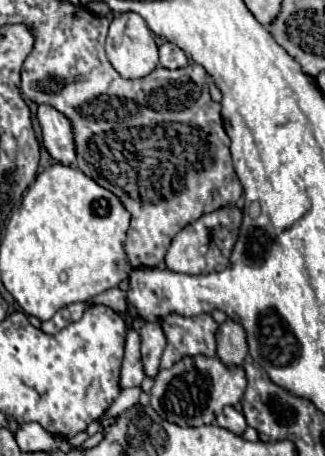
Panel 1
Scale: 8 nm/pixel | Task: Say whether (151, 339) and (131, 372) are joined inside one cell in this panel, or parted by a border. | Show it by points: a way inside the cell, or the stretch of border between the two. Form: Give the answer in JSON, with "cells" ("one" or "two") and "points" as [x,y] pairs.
{"cells":"two","points":[[139,332],[139,336],[141,339],[141,358],[143,368],[147,376]]}

